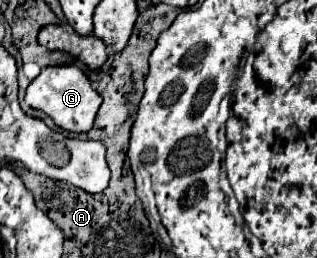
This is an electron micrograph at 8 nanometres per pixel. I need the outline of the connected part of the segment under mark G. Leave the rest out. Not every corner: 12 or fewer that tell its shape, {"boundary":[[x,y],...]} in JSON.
{"boundary":[[75,65],[41,69],[25,93],[69,133],[93,127],[101,95]]}

